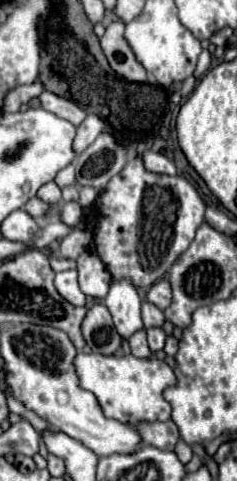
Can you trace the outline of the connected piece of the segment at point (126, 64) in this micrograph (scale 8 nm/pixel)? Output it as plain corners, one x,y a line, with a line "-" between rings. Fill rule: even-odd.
111,21
101,37
101,49
111,65
111,69
121,75
129,83
143,83
147,81
145,69
137,63
131,47
123,39
123,21

